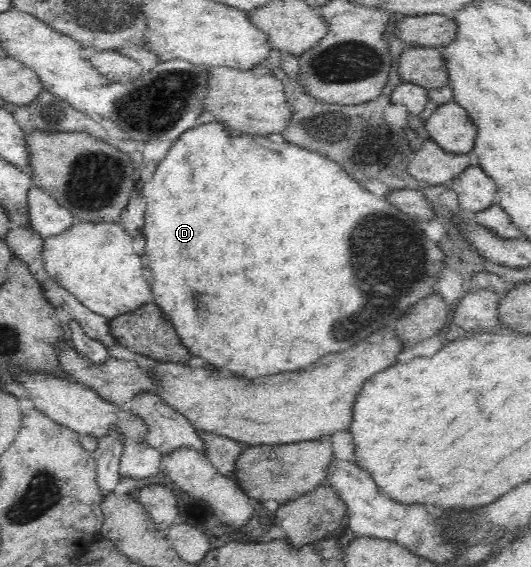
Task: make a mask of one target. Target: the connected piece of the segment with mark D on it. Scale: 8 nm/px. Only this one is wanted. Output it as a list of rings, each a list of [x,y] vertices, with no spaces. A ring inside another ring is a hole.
[[[211,122],[187,130],[185,134],[176,138],[175,146],[171,147],[156,168],[157,172],[152,175],[153,180],[144,184],[143,188],[143,198],[147,200],[143,228],[147,242],[145,256],[149,258],[149,270],[153,272],[151,288],[155,296],[154,303],[179,332],[179,338],[183,346],[189,350],[189,354],[201,356],[217,368],[225,366],[233,374],[243,376],[243,380],[249,381],[279,372],[298,371],[299,368],[305,368],[317,358],[321,358],[323,354],[351,349],[376,331],[384,327],[393,328],[393,324],[399,321],[403,314],[407,314],[411,304],[419,302],[421,298],[433,292],[439,279],[444,258],[439,242],[429,239],[416,224],[417,221],[365,191],[362,183],[352,179],[341,165],[315,151],[303,150],[297,145],[291,146],[287,141],[276,143],[261,135],[254,137],[245,133],[231,134],[227,129],[223,129],[219,122]]]

